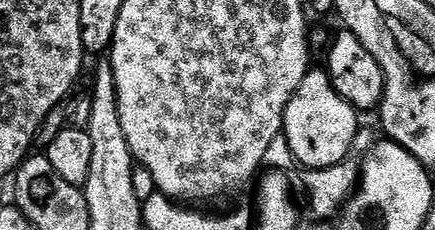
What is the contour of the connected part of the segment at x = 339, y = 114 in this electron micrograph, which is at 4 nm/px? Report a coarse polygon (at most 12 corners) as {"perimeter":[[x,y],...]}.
{"perimeter":[[310,69],[283,137],[309,165],[350,158],[359,112]]}

